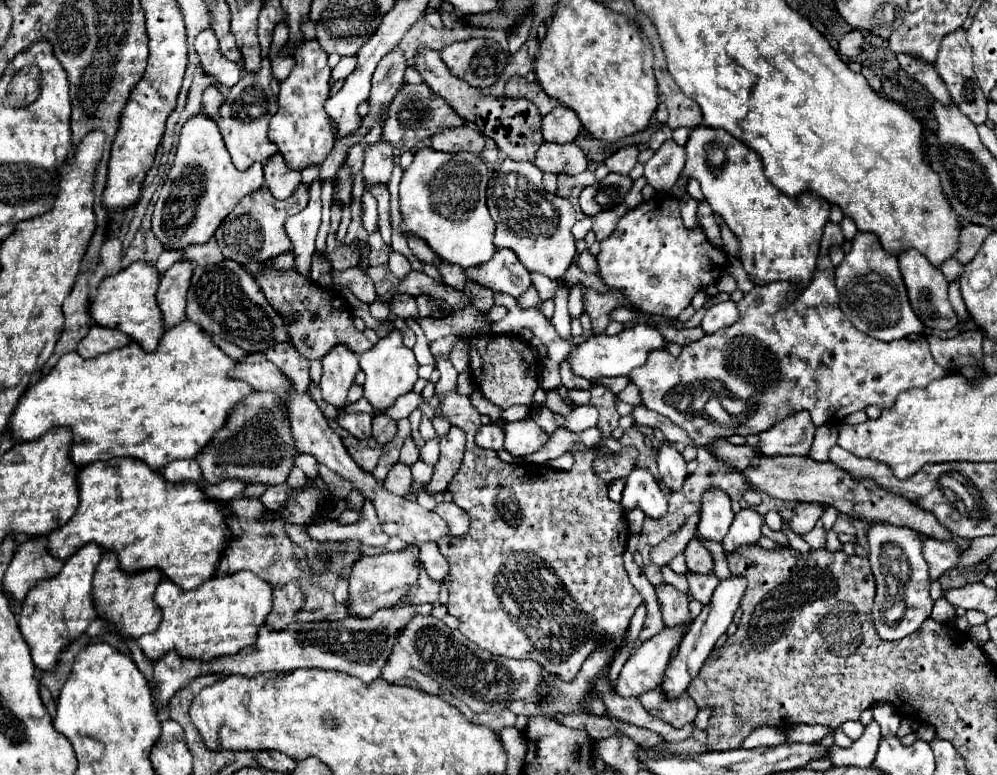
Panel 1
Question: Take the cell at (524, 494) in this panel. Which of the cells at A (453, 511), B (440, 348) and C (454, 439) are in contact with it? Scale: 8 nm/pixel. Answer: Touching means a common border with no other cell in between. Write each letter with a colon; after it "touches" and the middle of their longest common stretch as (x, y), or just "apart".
A: touches (469, 519)
B: touches (442, 358)
C: touches (462, 456)

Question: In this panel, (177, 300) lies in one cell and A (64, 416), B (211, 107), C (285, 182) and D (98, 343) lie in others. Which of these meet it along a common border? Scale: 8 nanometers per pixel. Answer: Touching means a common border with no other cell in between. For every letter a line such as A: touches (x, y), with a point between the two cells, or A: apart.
A: touches (176, 324)
B: apart
C: apart
D: apart

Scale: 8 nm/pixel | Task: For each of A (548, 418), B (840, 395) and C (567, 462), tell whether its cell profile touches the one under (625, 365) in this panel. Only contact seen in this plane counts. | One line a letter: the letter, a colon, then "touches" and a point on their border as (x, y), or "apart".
A: apart
B: touches (647, 360)
C: apart

